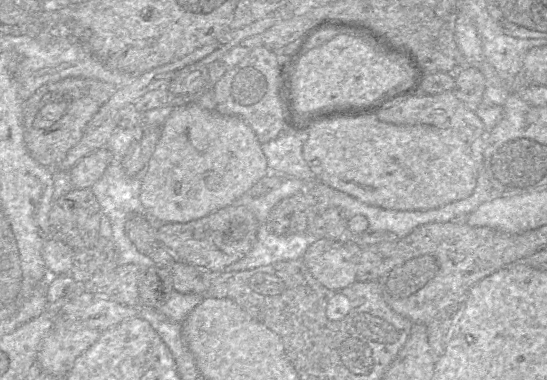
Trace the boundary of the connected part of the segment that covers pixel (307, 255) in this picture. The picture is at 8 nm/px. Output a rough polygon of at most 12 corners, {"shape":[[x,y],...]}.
{"shape":[[319,239],[302,260],[331,290],[356,282],[363,248]]}

